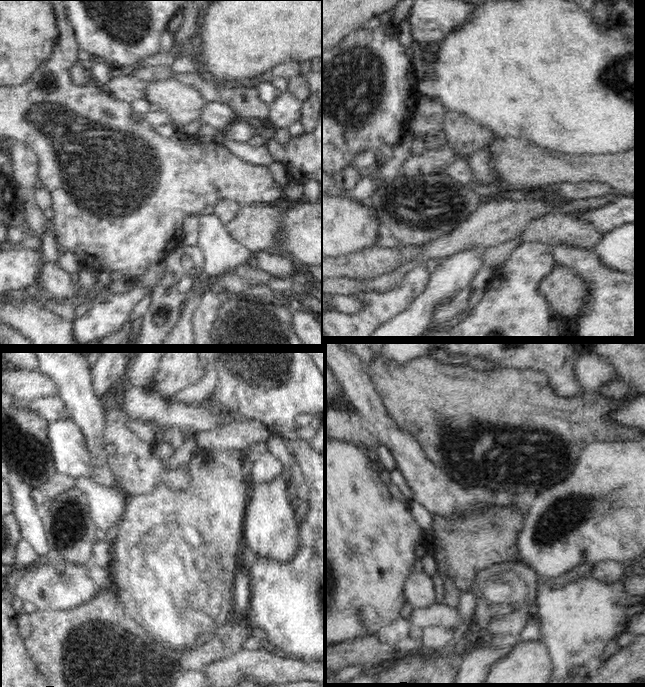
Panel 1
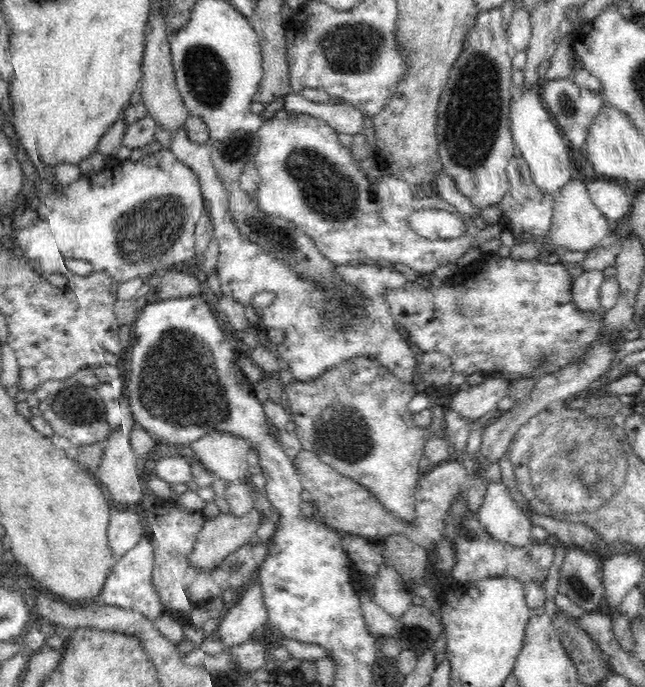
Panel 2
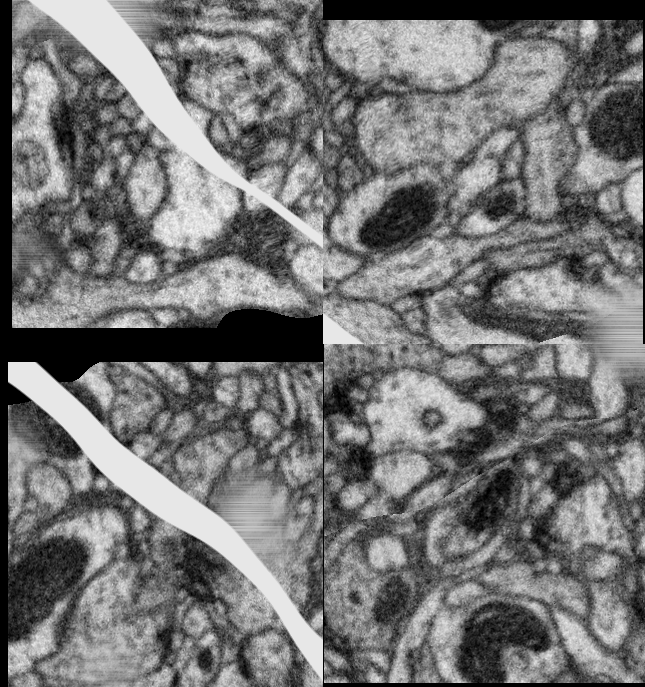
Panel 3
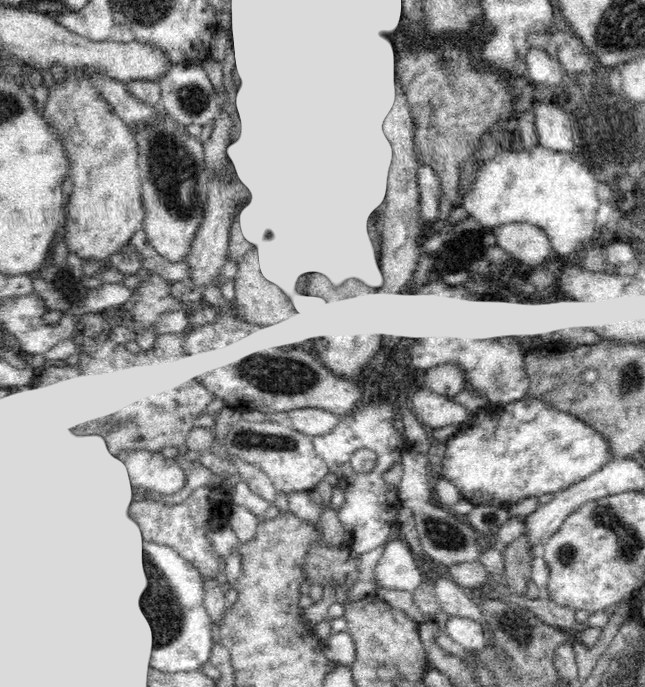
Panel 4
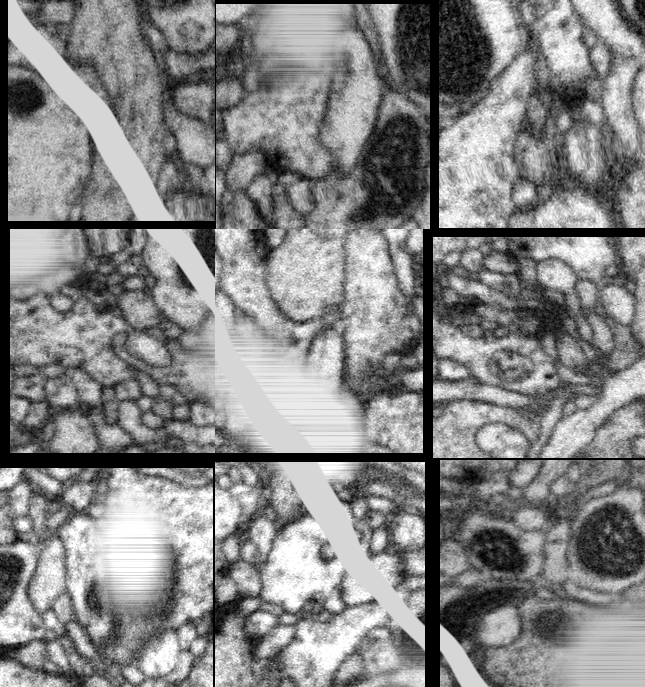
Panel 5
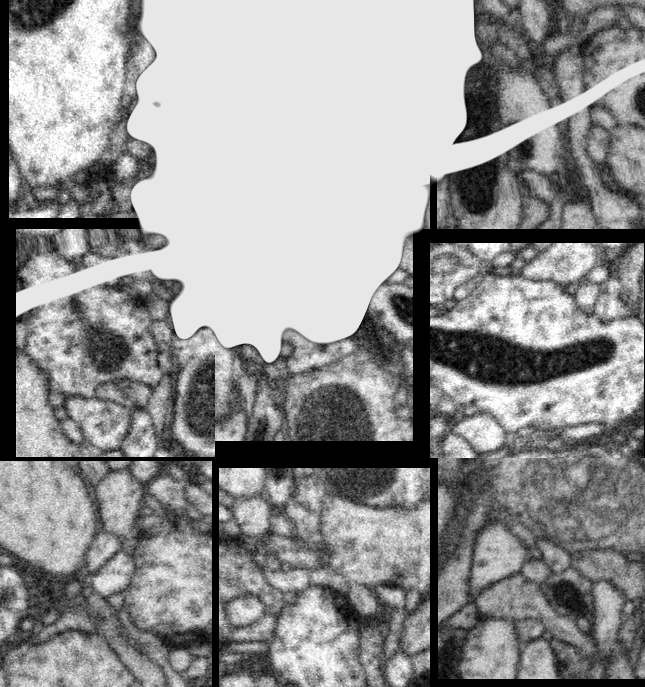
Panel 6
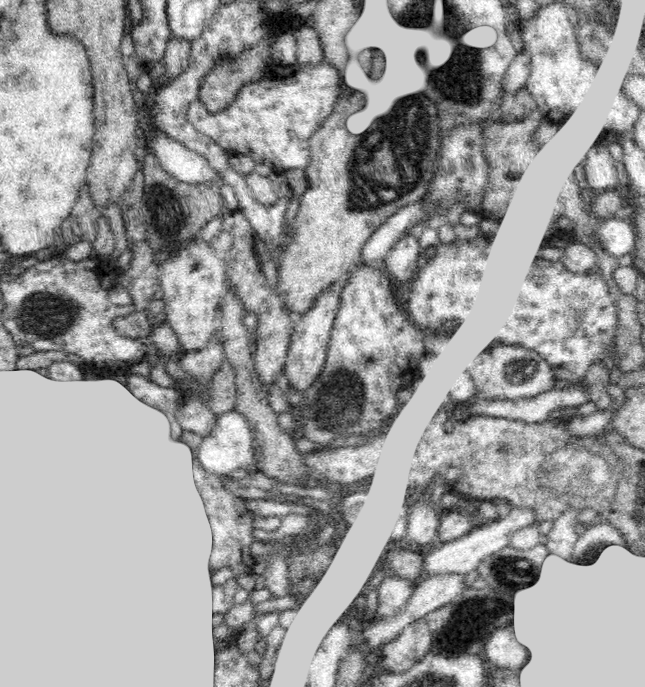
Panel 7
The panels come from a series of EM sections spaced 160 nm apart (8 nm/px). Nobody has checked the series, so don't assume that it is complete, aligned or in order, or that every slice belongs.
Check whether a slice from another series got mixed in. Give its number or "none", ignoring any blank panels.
none

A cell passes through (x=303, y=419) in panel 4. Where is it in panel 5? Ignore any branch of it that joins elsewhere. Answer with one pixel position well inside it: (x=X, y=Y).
(x=325, y=364)

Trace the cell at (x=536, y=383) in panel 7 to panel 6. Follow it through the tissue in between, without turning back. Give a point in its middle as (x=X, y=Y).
(x=482, y=431)

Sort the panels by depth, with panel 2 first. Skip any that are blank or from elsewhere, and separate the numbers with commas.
2, 6, 1, 7, 5, 3, 4

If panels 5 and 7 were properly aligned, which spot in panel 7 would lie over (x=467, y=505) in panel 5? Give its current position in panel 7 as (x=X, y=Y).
(x=467, y=520)

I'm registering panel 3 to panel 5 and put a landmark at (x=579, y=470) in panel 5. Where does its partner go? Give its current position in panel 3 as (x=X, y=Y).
(x=563, y=588)

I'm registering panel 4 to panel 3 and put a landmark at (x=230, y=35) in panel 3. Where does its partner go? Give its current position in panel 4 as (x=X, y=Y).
(x=422, y=150)

